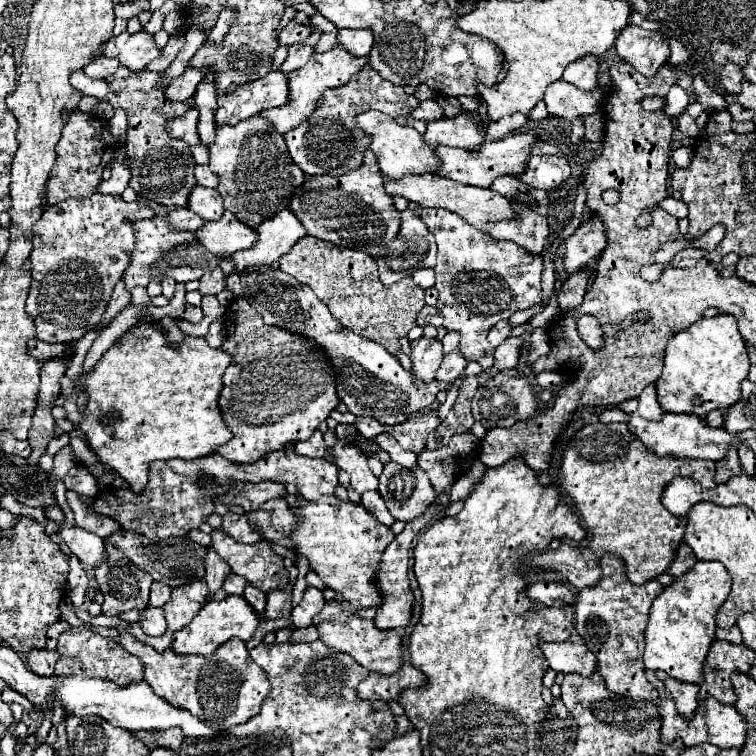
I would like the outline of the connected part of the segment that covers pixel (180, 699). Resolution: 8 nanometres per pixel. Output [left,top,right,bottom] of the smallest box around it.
[118,623,270,731]

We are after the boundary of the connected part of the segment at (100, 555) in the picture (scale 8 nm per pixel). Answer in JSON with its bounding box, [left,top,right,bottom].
[58,523,106,567]

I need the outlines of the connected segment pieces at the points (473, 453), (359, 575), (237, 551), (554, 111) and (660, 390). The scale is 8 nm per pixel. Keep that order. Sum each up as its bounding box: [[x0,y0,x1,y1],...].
[[418,431,482,495],[290,495,394,609],[212,529,288,593],[544,79,604,121],[656,313,750,419]]

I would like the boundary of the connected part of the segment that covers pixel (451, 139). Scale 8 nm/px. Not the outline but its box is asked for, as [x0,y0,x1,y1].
[422,113,484,149]

